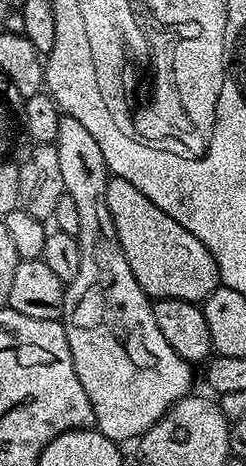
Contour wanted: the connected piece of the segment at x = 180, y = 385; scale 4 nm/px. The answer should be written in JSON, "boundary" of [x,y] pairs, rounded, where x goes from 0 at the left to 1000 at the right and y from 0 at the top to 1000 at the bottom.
{"boundary":[[[252,249],[240,251],[228,300],[211,311],[228,318],[228,326],[244,335],[244,361],[252,363],[260,403],[268,406],[264,416],[293,421],[293,431],[309,438],[309,457],[325,470],[325,489],[309,504],[317,530],[325,532],[325,577],[309,584],[301,599],[272,612],[268,642],[260,644],[260,697],[268,719],[276,721],[276,747],[293,755],[309,807],[325,807],[325,824],[341,824],[341,841],[358,841],[358,858],[374,867],[374,884],[382,886],[382,914],[411,931],[451,940],[459,948],[508,953],[524,940],[533,940],[533,944],[573,940],[577,931],[602,927],[602,918],[618,918],[634,912],[736,854],[760,852],[760,848],[776,843],[772,826],[789,820],[789,803],[772,794],[785,792],[776,779],[752,777],[732,764],[715,764],[715,755],[699,755],[683,730],[667,730],[667,721],[650,715],[646,700],[634,697],[618,642],[606,631],[589,631],[589,627],[577,624],[569,609],[553,601],[553,592],[537,592],[537,575],[520,575],[520,558],[504,558],[504,532],[488,532],[488,506],[472,506],[472,481],[455,481],[455,455],[439,455],[431,406],[439,403],[455,376],[431,361],[423,326],[407,326],[407,309],[390,309],[374,283],[358,283],[358,275],[341,275],[341,266],[325,266],[325,258]]]}

